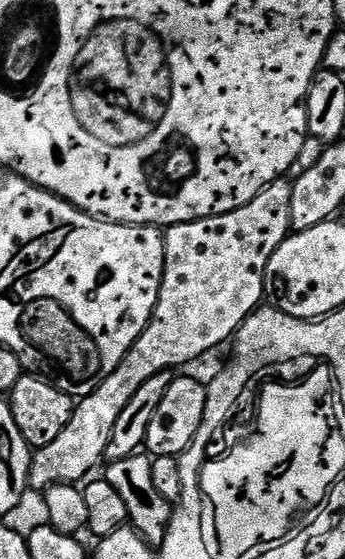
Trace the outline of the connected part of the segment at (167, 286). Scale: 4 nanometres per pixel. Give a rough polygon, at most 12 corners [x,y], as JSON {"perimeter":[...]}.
{"perimeter":[[282,177],[234,212],[167,227],[152,319],[33,491],[83,483],[150,376],[210,353],[265,301],[292,230]]}

